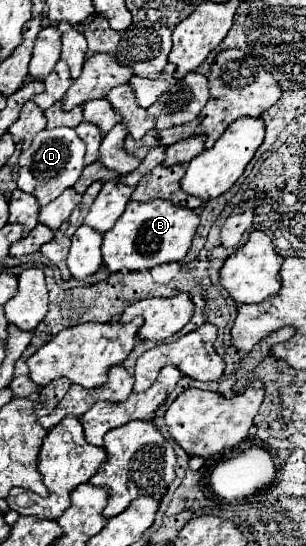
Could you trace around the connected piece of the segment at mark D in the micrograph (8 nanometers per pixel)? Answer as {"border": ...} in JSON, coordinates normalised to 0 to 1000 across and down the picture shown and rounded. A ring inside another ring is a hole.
{"border":[[[170,234],[118,245],[111,260],[59,293],[59,344],[85,355],[118,359],[124,374],[144,377],[190,363],[216,344],[235,344],[275,311],[281,267],[235,234]]]}

